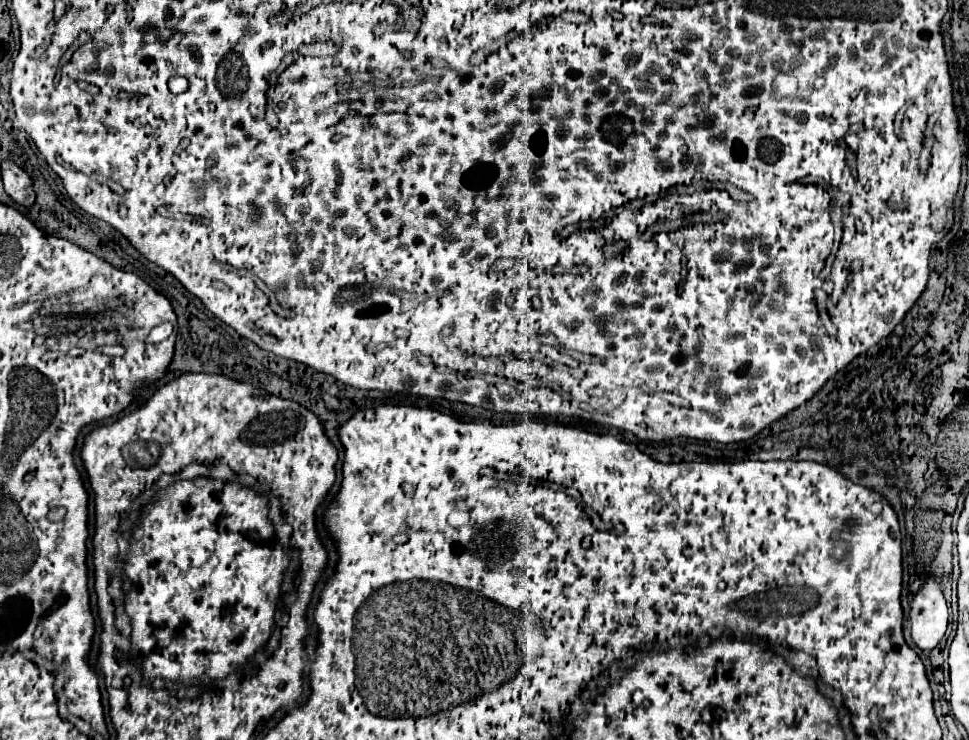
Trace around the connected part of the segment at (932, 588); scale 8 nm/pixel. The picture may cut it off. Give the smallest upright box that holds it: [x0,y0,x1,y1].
[911,580,947,650]

